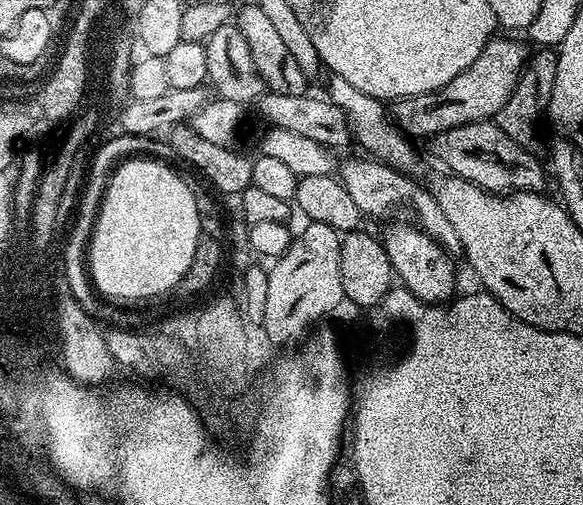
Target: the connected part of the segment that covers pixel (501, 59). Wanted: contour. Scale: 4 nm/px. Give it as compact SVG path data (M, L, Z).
M493 38L488 41L482 54L478 54L478 58L474 58L474 62L470 62L470 66L466 66L458 78L450 78L446 86L426 94L404 96L391 101L392 120L399 124L401 132L409 138L431 138L440 132L454 130L454 126L492 120L502 110L502 106L506 106L514 86L524 73L529 56L529 49L524 49L518 41Z

